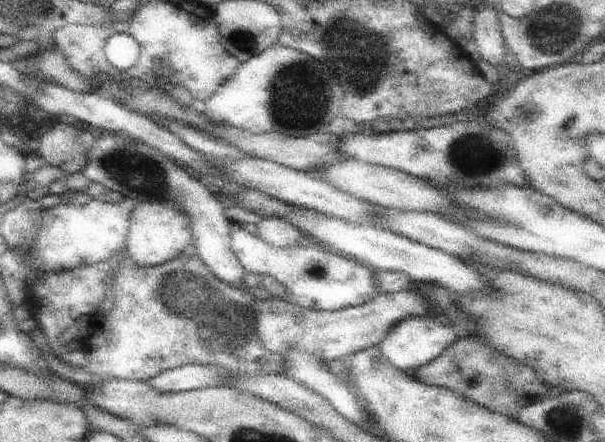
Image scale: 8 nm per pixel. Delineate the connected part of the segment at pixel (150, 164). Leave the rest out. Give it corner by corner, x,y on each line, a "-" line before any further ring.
102,132
94,141
92,149
87,151
87,168
83,173
90,182
97,182
108,189
121,193
125,198
137,202
164,202
174,204
181,212
184,212
191,223
192,241
196,248
196,255
204,262
204,265
210,269
220,281
231,285
232,287
250,291
253,294
254,288
249,289
246,286
247,269
239,262
238,256
234,253
231,246
231,224
226,217
225,207
212,193
212,187
206,187
208,183
200,182
198,179
190,176
176,161
164,155
155,147
144,143
140,138
131,138
128,135
115,134
112,132

